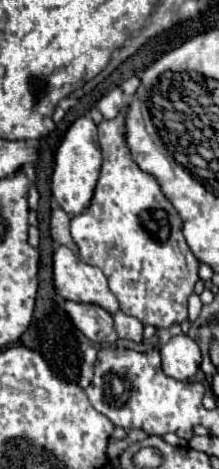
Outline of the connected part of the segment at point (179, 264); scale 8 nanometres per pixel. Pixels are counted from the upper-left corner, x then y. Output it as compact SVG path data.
M120 112L112 120L102 120L98 124L98 140L104 158L100 180L88 210L72 218L72 238L80 248L80 256L86 264L102 270L124 314L136 316L144 326L152 324L156 328L170 328L172 324L182 324L188 320L188 296L194 292L200 268L198 258L190 252L184 240L182 218L170 200L166 200L158 180L134 164L130 150L126 148L126 112Z

